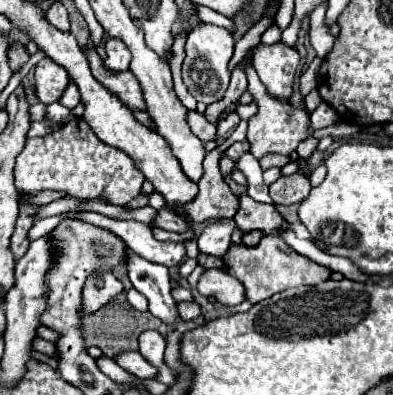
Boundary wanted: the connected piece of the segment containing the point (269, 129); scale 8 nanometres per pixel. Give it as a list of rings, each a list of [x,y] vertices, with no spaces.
[[[251,64],[247,66],[247,80],[249,80],[249,92],[253,94],[253,100],[259,106],[259,112],[249,120],[249,130],[247,130],[247,142],[251,144],[249,152],[255,158],[261,158],[265,154],[285,154],[285,156],[291,156],[297,150],[299,142],[307,140],[309,136],[313,136],[317,140],[323,138],[323,136],[340,136],[343,138],[351,136],[360,130],[360,126],[357,126],[357,124],[345,122],[321,128],[320,130],[311,130],[309,116],[301,108],[295,108],[289,102],[277,100],[277,98],[267,94],[267,90],[263,88],[263,84],[261,84],[261,80],[259,80],[259,76],[257,76],[257,72],[255,72],[255,68]]]

